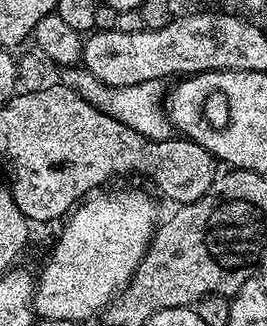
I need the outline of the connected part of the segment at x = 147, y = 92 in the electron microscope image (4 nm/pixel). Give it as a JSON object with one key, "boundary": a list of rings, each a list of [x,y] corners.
{"boundary":[[[64,67],[59,70],[59,73],[59,84],[68,85],[78,95],[82,95],[82,99],[86,99],[90,107],[105,113],[110,119],[116,119],[118,123],[133,129],[138,135],[147,137],[150,141],[164,141],[173,136],[174,126],[166,116],[166,89],[164,93],[165,86],[161,82],[151,81],[150,83],[138,83],[134,87],[115,89],[102,83],[102,79],[98,79],[83,67]]]}

